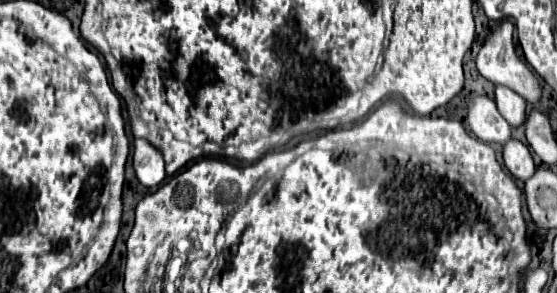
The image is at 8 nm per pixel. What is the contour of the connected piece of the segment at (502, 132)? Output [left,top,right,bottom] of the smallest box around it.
[466,97,512,143]

